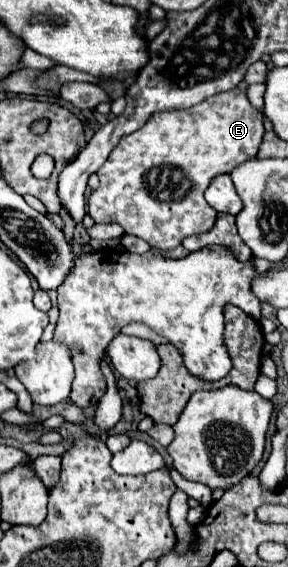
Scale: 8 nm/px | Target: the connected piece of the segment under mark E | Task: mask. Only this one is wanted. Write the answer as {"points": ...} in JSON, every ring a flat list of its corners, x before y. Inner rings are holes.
{"points":[[237,88,205,98,201,104,195,104,187,110,153,114,137,132,123,136,115,150,109,154,107,162,97,170,99,188,93,190,89,196,87,210,91,216,83,218,85,230,93,226,93,220,101,224,115,222,125,230,125,234,143,238,151,248,161,250,177,248,183,238,207,232,215,222,215,212,203,198,205,188,209,186,213,176,231,172,237,164,255,158,263,134,265,130,261,110,253,108,245,92]]}

